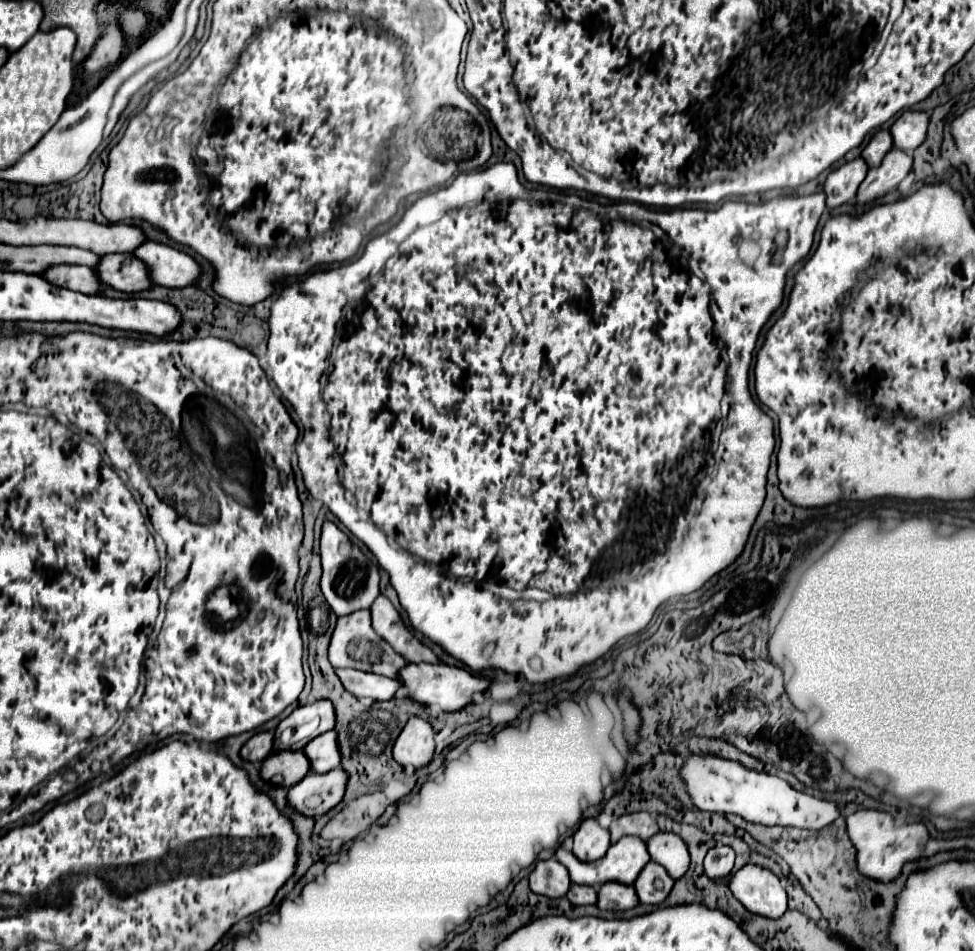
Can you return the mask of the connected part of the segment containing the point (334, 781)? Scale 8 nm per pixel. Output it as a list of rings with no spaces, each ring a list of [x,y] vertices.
[[[332,769],[324,775],[310,771],[302,781],[288,789],[286,801],[288,807],[304,817],[320,817],[340,803],[344,789],[346,773],[342,773],[342,769]]]

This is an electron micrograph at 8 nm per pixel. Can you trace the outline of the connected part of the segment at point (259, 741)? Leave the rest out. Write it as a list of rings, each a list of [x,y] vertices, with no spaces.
[[[256,733],[252,739],[248,739],[248,741],[244,743],[244,747],[240,749],[240,757],[242,757],[244,761],[250,761],[250,763],[262,761],[264,757],[270,755],[272,739],[274,739],[272,733]]]

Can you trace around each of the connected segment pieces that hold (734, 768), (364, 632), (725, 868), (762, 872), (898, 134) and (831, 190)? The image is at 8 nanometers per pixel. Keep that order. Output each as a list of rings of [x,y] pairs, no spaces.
[[[712,753],[688,755],[678,775],[684,781],[686,791],[698,809],[716,811],[716,813],[734,813],[746,821],[760,825],[782,825],[782,827],[800,827],[816,831],[834,823],[840,813],[840,807],[834,801],[816,799],[812,795],[792,789],[784,779],[776,775],[748,769],[738,761],[722,759]]]
[[[358,609],[350,615],[338,617],[330,645],[328,645],[328,661],[334,667],[352,667],[352,669],[368,671],[368,673],[378,673],[384,677],[396,677],[398,669],[406,665],[406,659],[394,653],[394,649],[390,649],[390,645],[386,645],[386,641],[374,633],[374,629],[370,627],[368,609]]]
[[[716,845],[704,859],[704,869],[710,879],[726,879],[734,867],[734,851],[726,845]]]
[[[746,863],[740,867],[732,875],[728,887],[748,911],[758,915],[778,919],[788,909],[788,895],[780,879],[760,865]]]
[[[908,111],[902,117],[898,117],[890,129],[892,147],[904,153],[912,153],[918,145],[922,145],[922,141],[926,139],[928,117],[930,117],[928,113],[916,113],[916,111]]]
[[[862,157],[844,163],[842,167],[834,169],[826,183],[824,183],[824,195],[828,209],[836,209],[856,197],[856,189],[866,177],[868,165],[862,161]]]

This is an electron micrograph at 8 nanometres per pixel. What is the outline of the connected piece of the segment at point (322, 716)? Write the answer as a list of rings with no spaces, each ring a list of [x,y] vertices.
[[[316,701],[312,705],[304,705],[304,707],[298,707],[292,711],[292,719],[294,721],[316,721],[316,729],[310,737],[302,739],[296,743],[296,747],[292,747],[292,751],[298,751],[304,747],[304,743],[312,741],[314,737],[326,733],[326,731],[332,731],[334,729],[334,707],[330,701]]]

